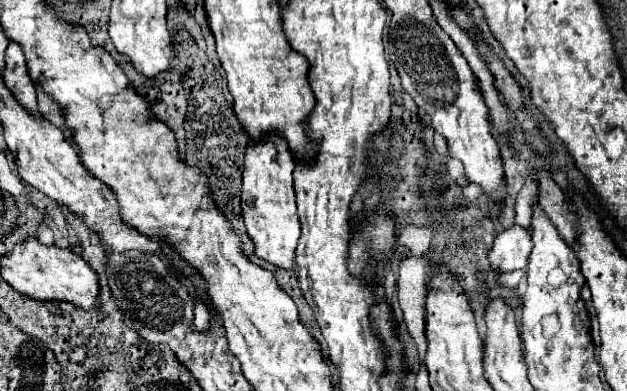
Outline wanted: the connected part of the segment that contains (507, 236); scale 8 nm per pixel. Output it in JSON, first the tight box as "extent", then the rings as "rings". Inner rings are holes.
{"extent":[489,226,533,274],"rings":[[[511,226],[495,238],[489,250],[489,264],[499,274],[525,268],[531,248],[533,242],[527,230],[523,230],[521,226]]]}

